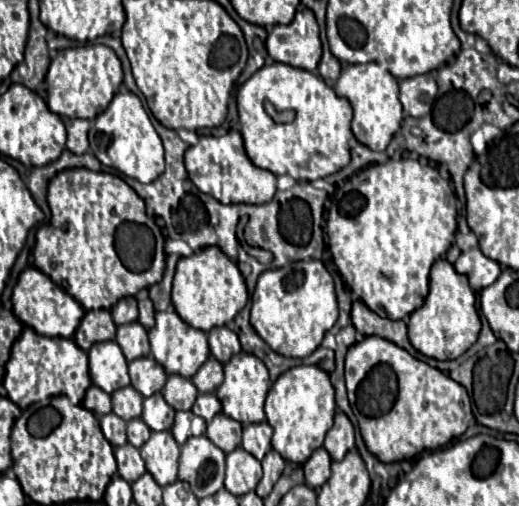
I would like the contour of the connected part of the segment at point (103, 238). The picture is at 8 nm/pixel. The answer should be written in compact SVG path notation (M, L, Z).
M66 169L50 181L48 205L50 205L52 217L50 217L50 223L44 225L42 229L38 229L38 233L36 233L34 265L36 265L36 269L42 269L42 273L46 273L56 285L62 285L62 289L66 289L66 293L70 293L86 311L110 309L122 297L136 295L140 289L150 287L162 279L164 261L154 263L148 271L132 273L122 265L120 257L116 255L114 233L116 233L118 223L124 223L124 221L144 223L146 221L142 197L138 197L138 193L128 183L124 183L118 175L96 173L90 169Z

